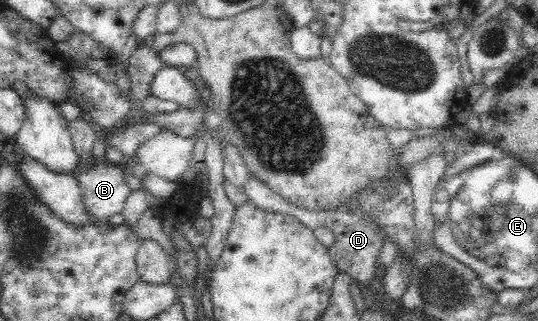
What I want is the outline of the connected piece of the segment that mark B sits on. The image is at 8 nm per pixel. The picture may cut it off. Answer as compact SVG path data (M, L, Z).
M101 160L77 175L82 204L91 220L106 224L111 216L123 211L123 203L131 191L124 179L127 170L127 165Z

